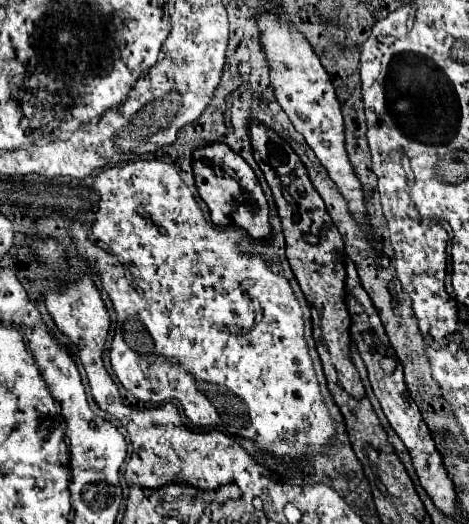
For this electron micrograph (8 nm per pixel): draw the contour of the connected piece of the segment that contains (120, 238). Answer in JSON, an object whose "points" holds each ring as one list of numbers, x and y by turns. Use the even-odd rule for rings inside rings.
{"points":[[135,161,127,163,121,167,111,167,101,171,95,181,93,181,93,193,91,197,97,201,95,203,95,221,89,225,73,225,71,233,77,241,79,255,87,257,89,263,99,271,103,287,107,295,113,301,113,307,117,311,117,323,115,323,115,337,109,349,111,355,111,367,121,381,121,385,135,395,139,401,151,401,151,403,163,403,169,399,177,399,183,405,185,415,191,419,193,425,197,427,219,427,225,433,241,435,247,439,257,441,259,451,269,451,275,453,277,457,285,459,291,463,293,459,305,455,307,451,321,453,323,445,329,443,333,435,333,419,329,417,321,393,319,393,319,383,311,365,311,357,307,351,307,343,303,337,303,313,301,305,297,303,291,285,285,277,275,275,265,261,261,259,259,253,253,253,253,257,239,253,237,249,237,239,241,233,237,229,217,229,215,225,207,223,195,197,191,195,189,187,181,181,177,169,171,163,165,161]]}

